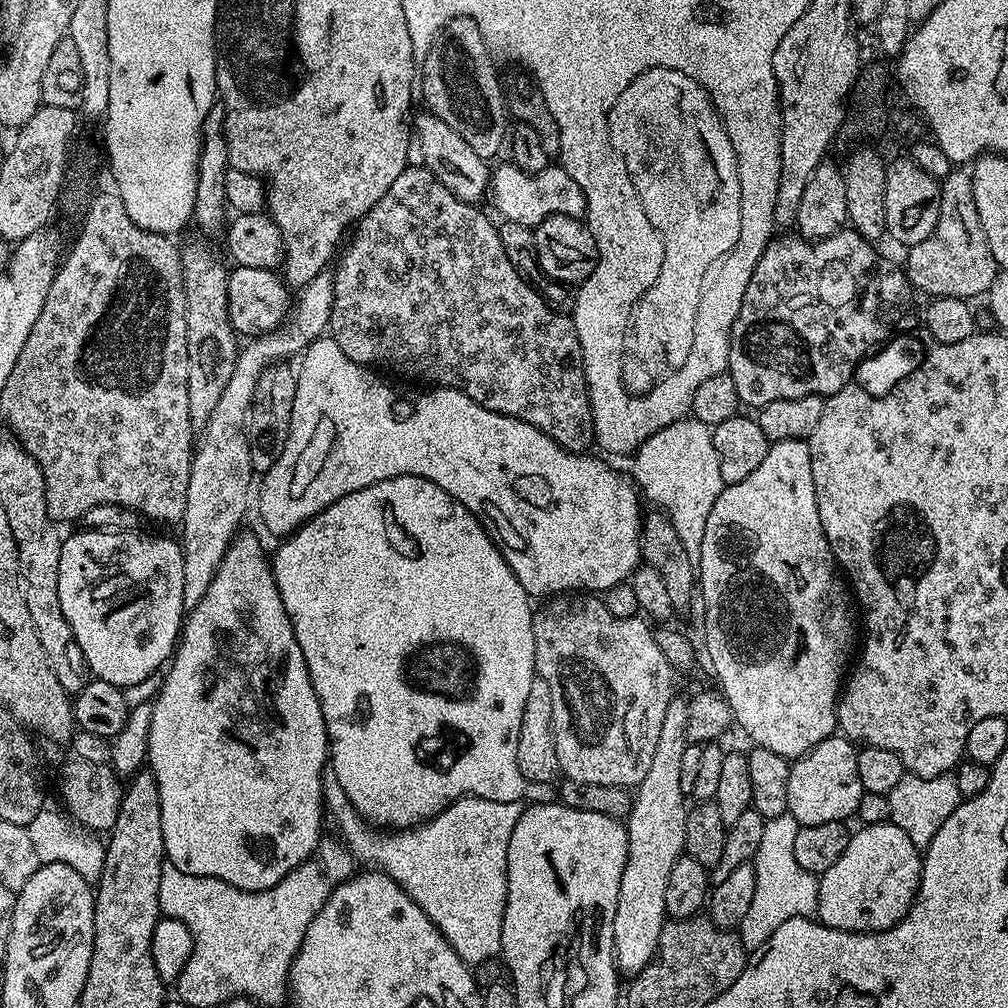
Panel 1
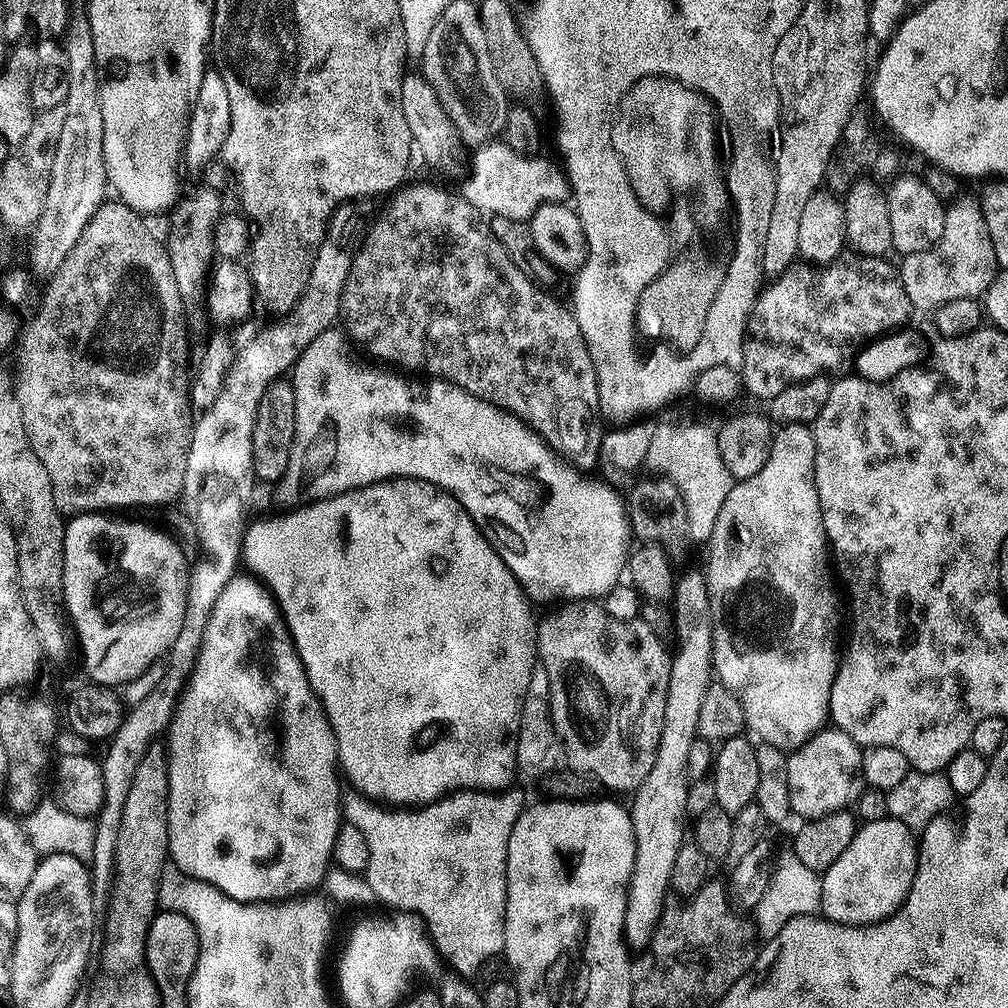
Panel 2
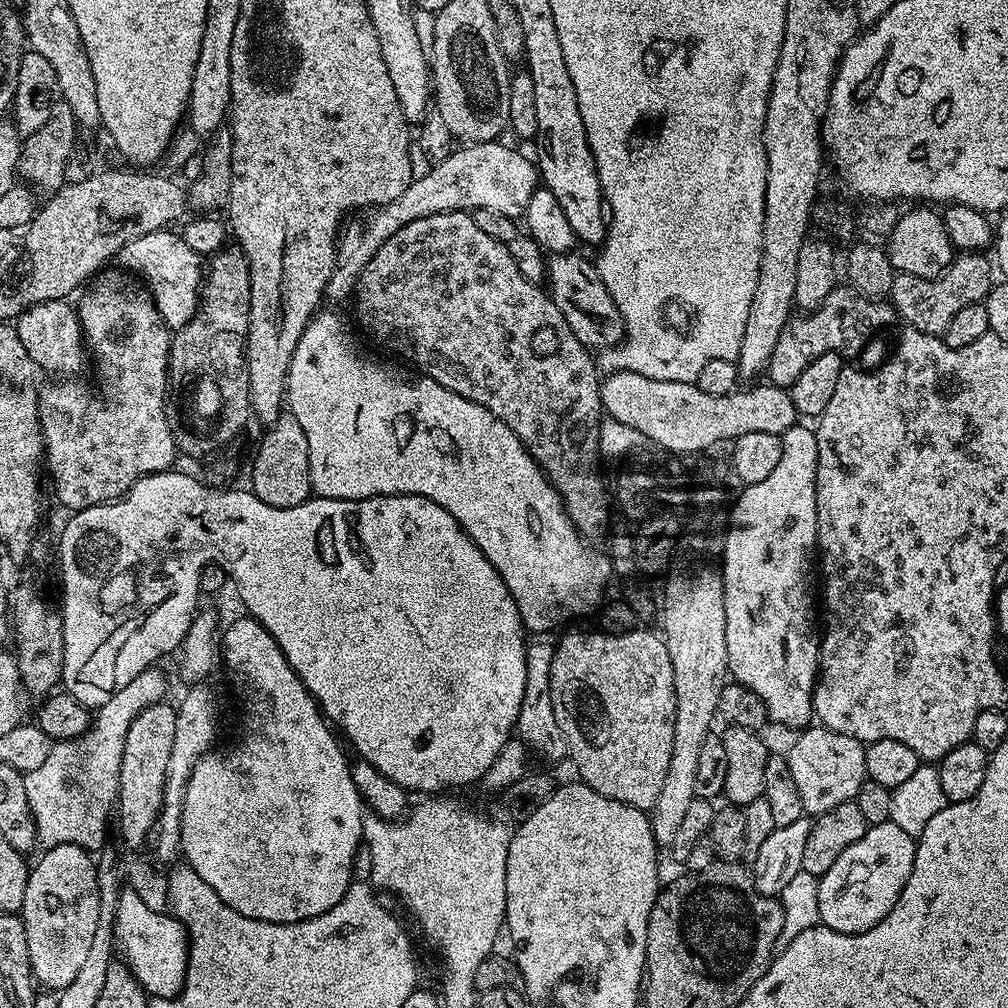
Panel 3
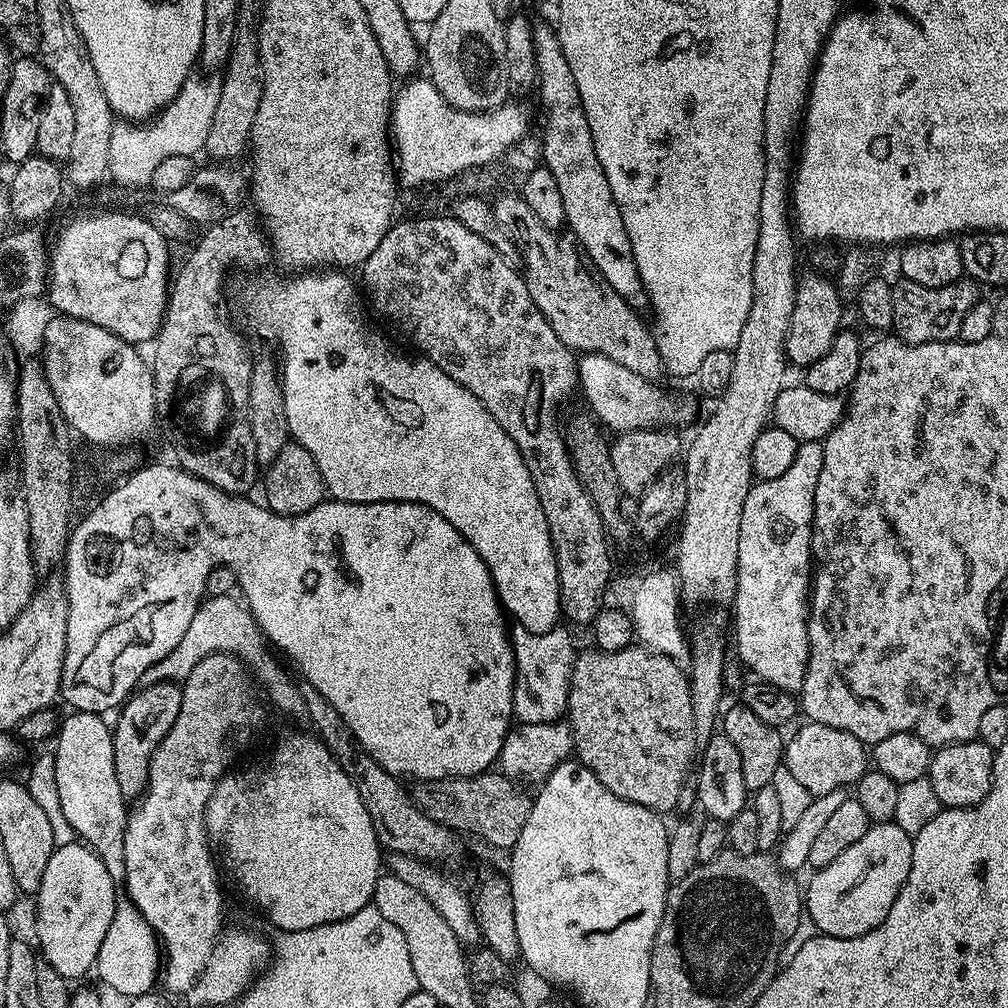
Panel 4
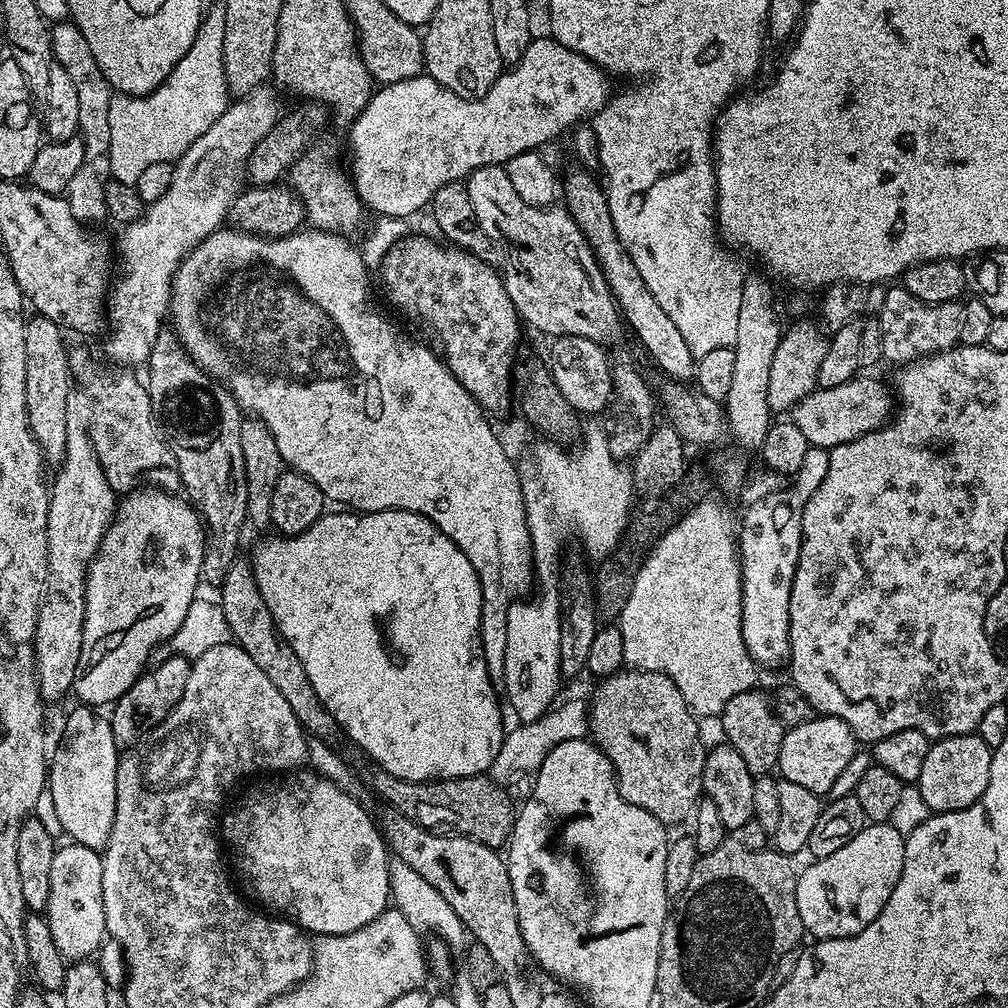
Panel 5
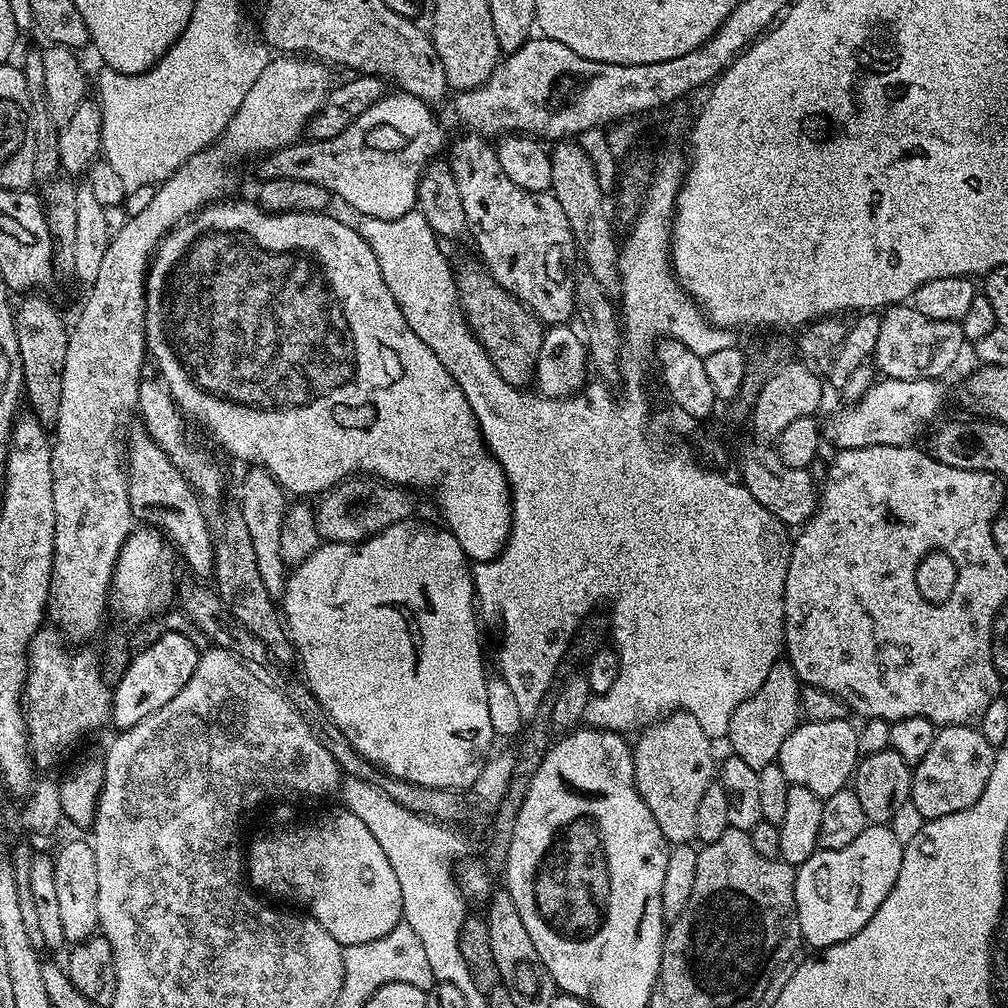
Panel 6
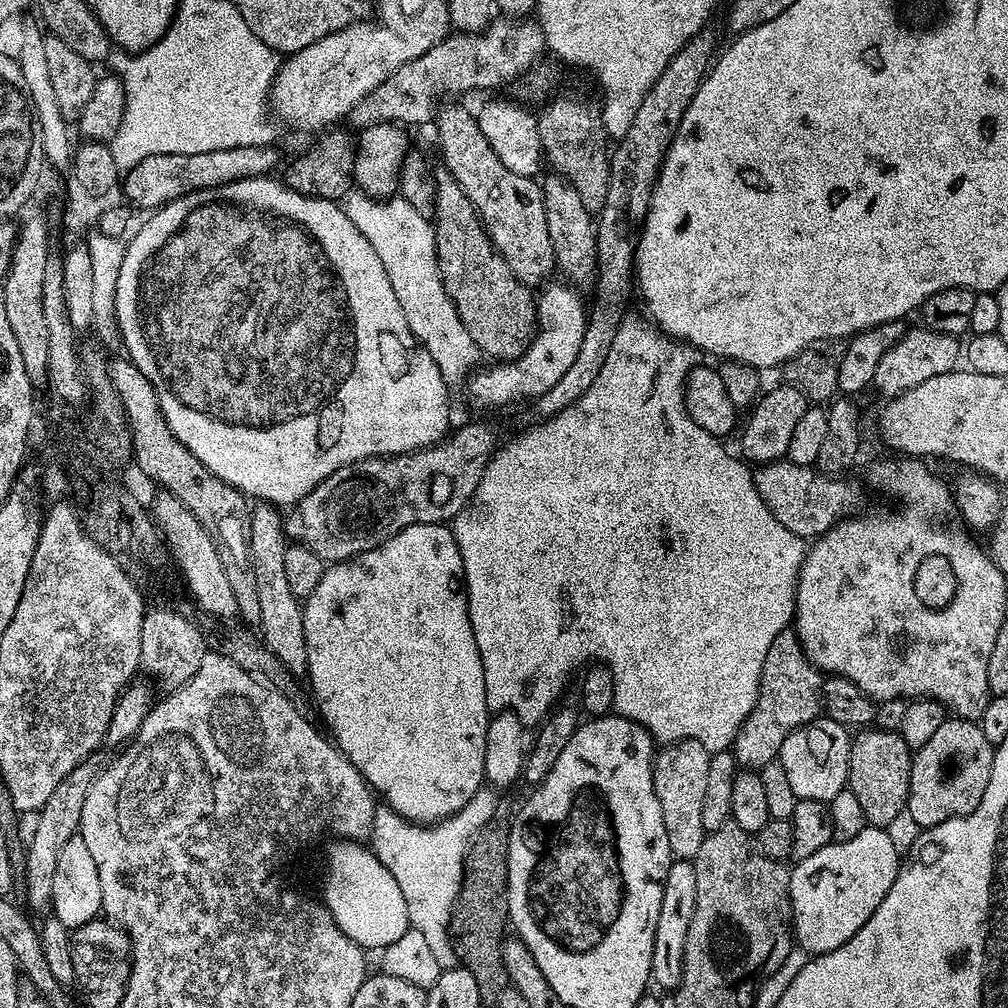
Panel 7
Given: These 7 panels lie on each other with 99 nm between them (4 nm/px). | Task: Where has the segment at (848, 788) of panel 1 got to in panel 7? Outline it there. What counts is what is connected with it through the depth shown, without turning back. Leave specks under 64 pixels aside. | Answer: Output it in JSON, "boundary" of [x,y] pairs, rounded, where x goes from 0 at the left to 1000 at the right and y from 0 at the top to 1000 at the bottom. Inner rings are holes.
{"boundary":[[[811,712],[792,724],[776,736],[772,751],[774,759],[780,763],[784,780],[791,794],[823,795],[827,788],[838,782],[841,776],[841,753],[845,743],[845,730],[842,723],[820,712]]]}

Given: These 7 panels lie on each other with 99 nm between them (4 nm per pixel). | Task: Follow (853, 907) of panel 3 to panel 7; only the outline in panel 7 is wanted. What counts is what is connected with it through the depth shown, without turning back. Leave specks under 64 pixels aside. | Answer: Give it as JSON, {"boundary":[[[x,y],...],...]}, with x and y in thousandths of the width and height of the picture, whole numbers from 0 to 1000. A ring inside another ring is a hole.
{"boundary":[[[858,819],[847,831],[829,833],[793,854],[783,871],[789,936],[803,946],[813,946],[843,935],[859,919],[863,907],[875,899],[875,891],[883,887],[894,856],[895,846],[887,843],[880,824],[864,819]]]}

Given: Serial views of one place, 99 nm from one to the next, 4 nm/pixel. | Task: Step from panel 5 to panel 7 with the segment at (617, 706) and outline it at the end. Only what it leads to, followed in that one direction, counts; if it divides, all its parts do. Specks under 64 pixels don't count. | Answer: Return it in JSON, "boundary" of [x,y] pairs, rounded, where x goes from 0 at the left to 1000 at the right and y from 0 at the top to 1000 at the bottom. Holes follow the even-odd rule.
{"boundary":[[[675,734],[671,738],[656,741],[647,756],[649,788],[653,788],[653,800],[657,800],[657,815],[661,815],[661,831],[665,835],[668,850],[688,854],[696,840],[699,823],[696,819],[696,788],[700,788],[700,771],[704,769],[704,747],[691,734]]]}

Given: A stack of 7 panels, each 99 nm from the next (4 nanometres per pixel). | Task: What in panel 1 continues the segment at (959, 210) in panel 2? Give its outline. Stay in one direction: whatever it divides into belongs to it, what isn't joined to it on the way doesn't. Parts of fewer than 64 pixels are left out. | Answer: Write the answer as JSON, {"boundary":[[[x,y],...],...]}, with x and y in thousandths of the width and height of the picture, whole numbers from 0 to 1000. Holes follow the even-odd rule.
{"boundary":[[[946,169],[940,176],[933,180],[933,207],[931,208],[931,224],[915,240],[904,243],[900,247],[901,281],[910,291],[918,290],[918,295],[950,294],[953,296],[975,295],[986,280],[989,272],[988,257],[982,252],[982,240],[978,240],[978,228],[974,228],[974,216],[970,216],[970,204],[966,204],[966,185],[964,172],[960,169]]]}

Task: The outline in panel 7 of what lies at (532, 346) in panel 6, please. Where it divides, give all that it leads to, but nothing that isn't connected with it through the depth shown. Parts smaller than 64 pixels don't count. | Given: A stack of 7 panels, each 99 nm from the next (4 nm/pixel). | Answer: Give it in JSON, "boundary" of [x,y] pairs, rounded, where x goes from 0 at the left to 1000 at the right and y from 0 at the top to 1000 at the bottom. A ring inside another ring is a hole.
{"boundary":[[[441,178],[439,196],[434,197],[431,225],[433,228],[433,259],[438,276],[438,284],[442,292],[446,292],[446,300],[454,308],[454,315],[458,315],[458,323],[466,330],[466,335],[476,344],[481,354],[489,353],[492,359],[507,359],[516,356],[516,352],[528,341],[532,333],[534,318],[532,301],[527,294],[525,283],[519,282],[502,264],[502,258],[484,235],[480,221],[476,219],[474,208],[470,208],[470,200],[457,196],[458,191],[452,180]]]}

